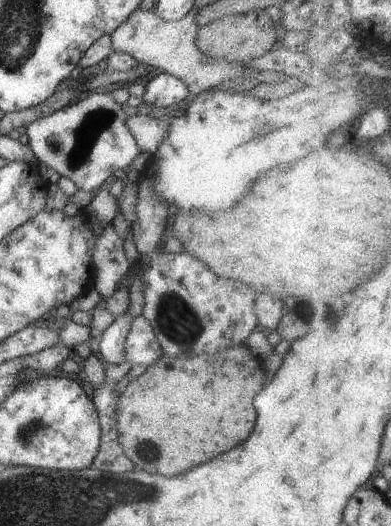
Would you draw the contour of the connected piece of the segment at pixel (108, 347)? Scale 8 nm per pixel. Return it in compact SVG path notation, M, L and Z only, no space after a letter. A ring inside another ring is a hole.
M126 313L118 314L114 323L100 334L98 349L103 362L118 365L125 361L125 341L133 319Z

